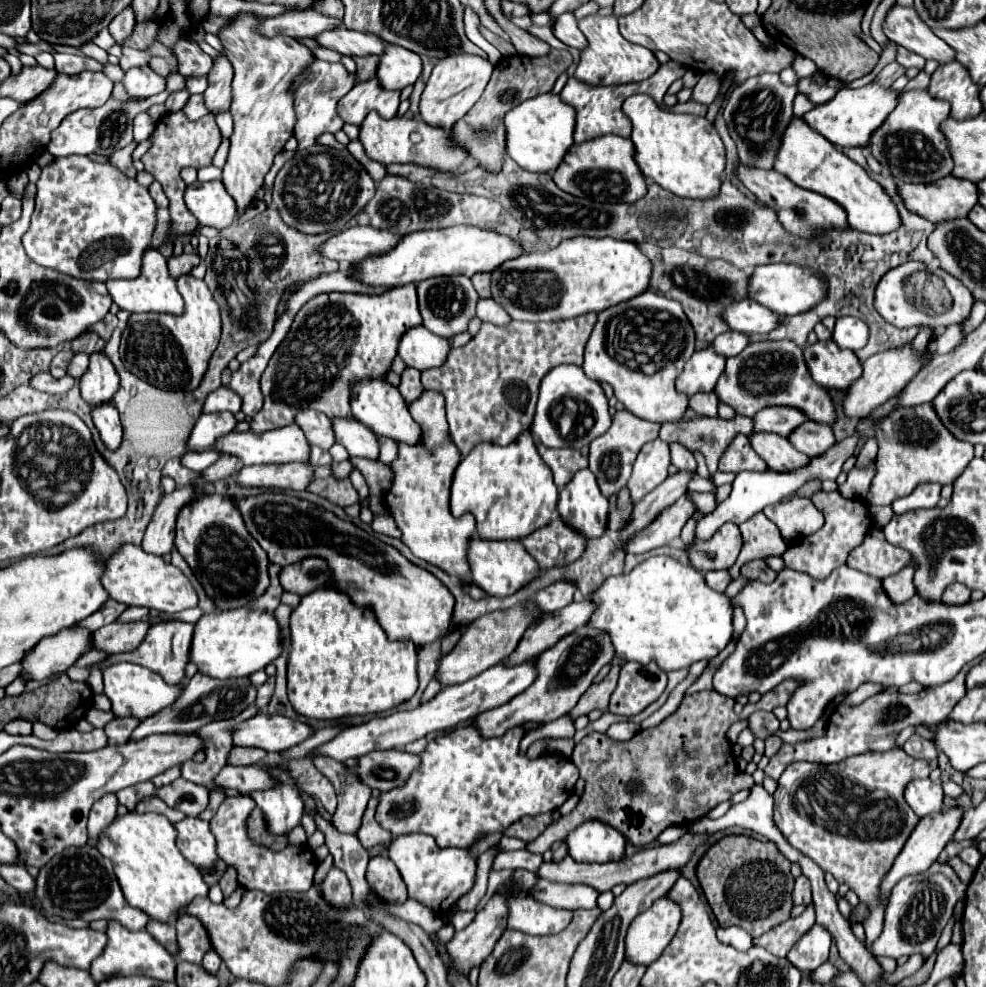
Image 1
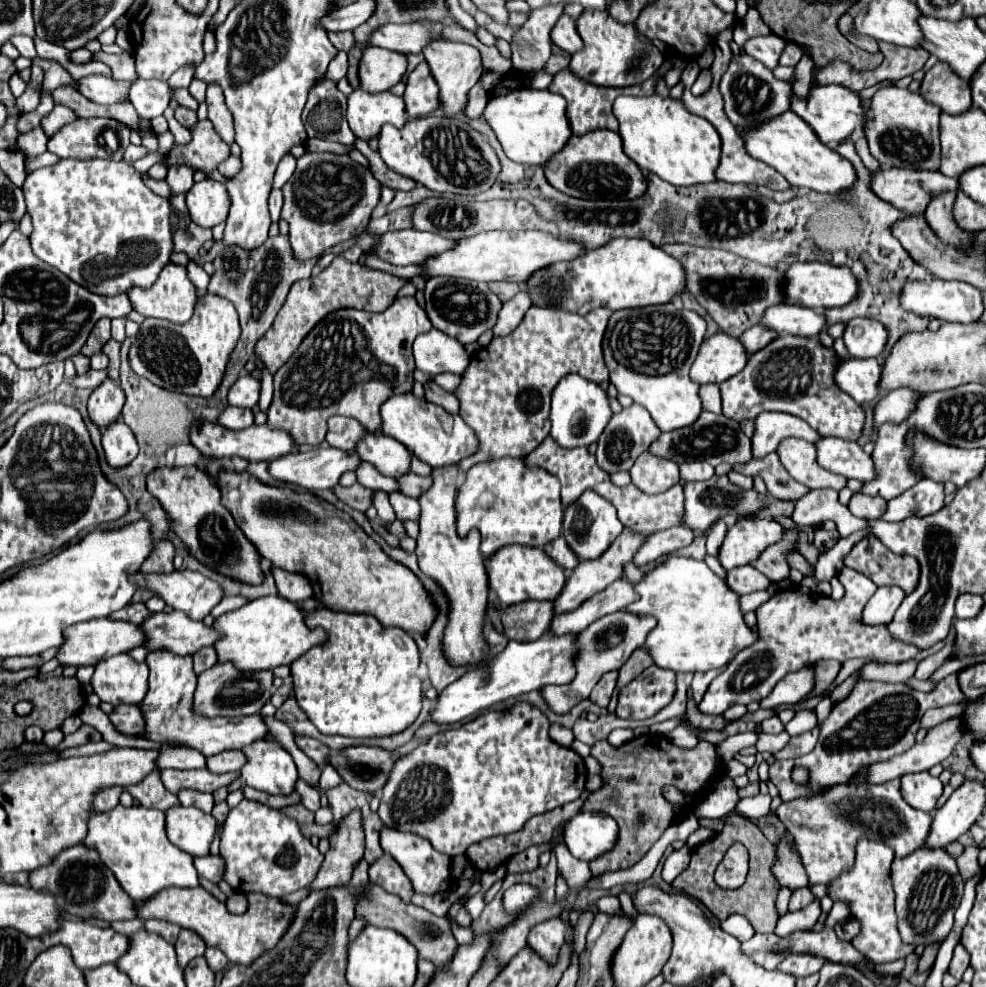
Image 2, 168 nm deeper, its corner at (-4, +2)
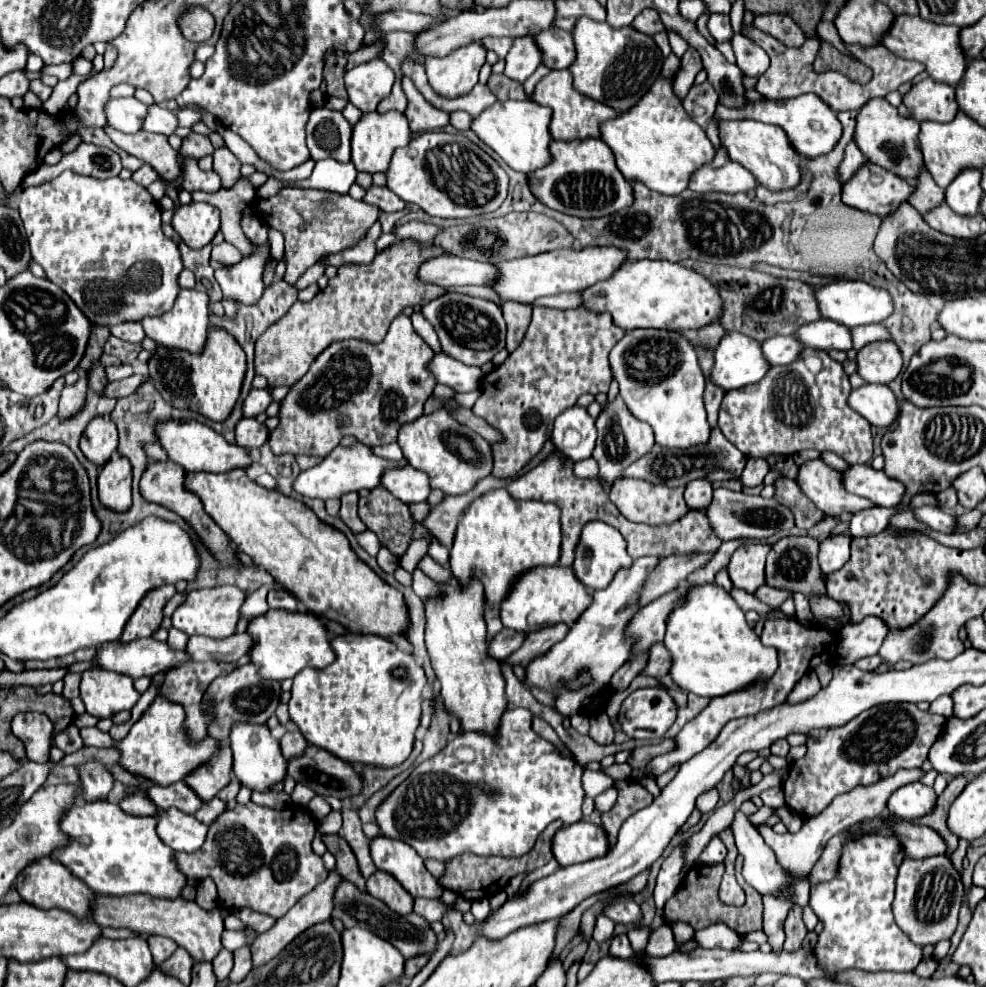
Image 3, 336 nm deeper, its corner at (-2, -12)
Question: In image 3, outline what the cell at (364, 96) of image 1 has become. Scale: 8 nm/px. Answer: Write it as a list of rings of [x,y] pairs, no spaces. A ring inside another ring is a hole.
[[[365,112],[357,124],[353,124],[353,136],[351,136],[351,154],[353,164],[357,170],[367,172],[385,172],[391,160],[391,154],[395,148],[407,146],[411,140],[411,130],[407,124],[407,118],[401,112]]]

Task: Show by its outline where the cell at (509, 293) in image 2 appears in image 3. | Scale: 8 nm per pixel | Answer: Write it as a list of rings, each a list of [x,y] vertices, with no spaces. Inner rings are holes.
[[[503,302],[501,310],[507,322],[507,350],[513,352],[523,340],[527,324],[531,322],[531,306],[519,302]]]

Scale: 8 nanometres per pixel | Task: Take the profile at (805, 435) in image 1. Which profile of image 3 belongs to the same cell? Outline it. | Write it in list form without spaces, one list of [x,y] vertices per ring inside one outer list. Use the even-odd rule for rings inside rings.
[[[851,464],[841,472],[841,482],[847,492],[863,496],[877,506],[893,508],[903,498],[903,484],[869,464]]]

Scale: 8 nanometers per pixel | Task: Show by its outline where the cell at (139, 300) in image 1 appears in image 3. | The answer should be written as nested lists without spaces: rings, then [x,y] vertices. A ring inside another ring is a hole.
[[[179,290],[175,306],[163,316],[145,316],[141,326],[149,338],[153,338],[159,346],[167,348],[183,348],[187,352],[203,350],[207,326],[209,326],[209,298],[201,290]]]

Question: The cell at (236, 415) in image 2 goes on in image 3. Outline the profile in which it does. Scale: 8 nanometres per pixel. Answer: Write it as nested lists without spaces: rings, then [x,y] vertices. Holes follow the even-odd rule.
[[[241,418],[235,426],[235,442],[245,448],[259,448],[267,442],[267,428],[259,424],[255,418]]]

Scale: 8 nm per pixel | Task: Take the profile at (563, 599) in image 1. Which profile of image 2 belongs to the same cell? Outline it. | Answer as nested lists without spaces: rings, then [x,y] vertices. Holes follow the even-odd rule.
[[[537,600],[507,606],[501,612],[501,622],[507,638],[519,642],[537,640],[543,632],[549,630],[551,618],[553,618],[553,602],[537,602]]]

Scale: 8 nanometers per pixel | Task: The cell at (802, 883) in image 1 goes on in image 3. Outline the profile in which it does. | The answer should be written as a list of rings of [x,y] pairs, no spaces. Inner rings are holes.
[[[793,906],[787,920],[785,920],[785,948],[787,950],[795,950],[801,948],[801,942],[807,934],[807,928],[803,924],[803,908]]]

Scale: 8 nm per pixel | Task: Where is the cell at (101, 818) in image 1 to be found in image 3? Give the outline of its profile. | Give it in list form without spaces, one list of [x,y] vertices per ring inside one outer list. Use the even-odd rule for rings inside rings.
[[[83,764],[79,766],[79,776],[83,784],[83,800],[97,802],[107,800],[107,794],[113,788],[113,776],[103,764]]]

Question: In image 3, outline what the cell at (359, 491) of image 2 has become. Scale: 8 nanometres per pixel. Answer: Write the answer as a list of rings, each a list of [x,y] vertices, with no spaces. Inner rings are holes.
[[[383,486],[373,488],[367,498],[359,498],[359,518],[395,556],[407,550],[413,518],[407,514],[407,504],[391,496]]]

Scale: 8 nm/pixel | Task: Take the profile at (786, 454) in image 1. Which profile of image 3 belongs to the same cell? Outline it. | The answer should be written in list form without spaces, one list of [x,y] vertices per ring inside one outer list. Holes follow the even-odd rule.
[[[823,460],[803,462],[795,480],[801,492],[829,516],[839,516],[843,510],[857,512],[873,506],[867,498],[849,494],[839,480],[839,472],[827,466]]]

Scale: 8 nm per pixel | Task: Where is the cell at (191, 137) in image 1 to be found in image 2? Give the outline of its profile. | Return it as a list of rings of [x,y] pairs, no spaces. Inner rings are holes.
[[[209,120],[197,122],[197,126],[191,128],[191,134],[193,134],[193,140],[187,146],[173,148],[167,154],[167,166],[185,164],[189,168],[215,170],[231,154],[229,146],[221,142],[221,138],[217,136]]]

